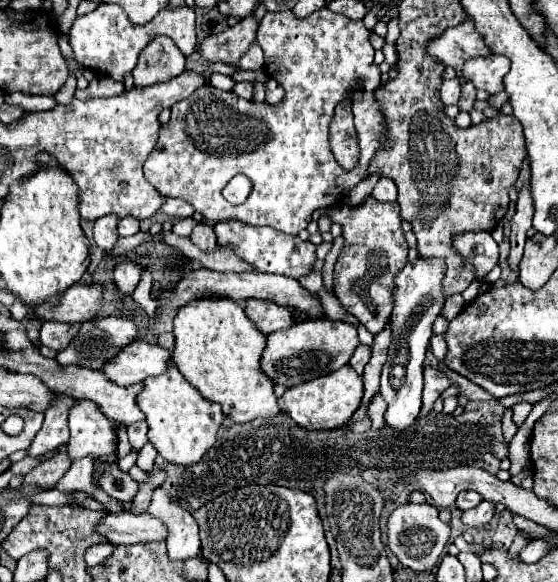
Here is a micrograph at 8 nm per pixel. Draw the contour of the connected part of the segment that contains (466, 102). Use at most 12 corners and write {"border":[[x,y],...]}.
{"border":[[459,77],[463,85],[459,109],[471,111],[475,105],[477,89]]}

